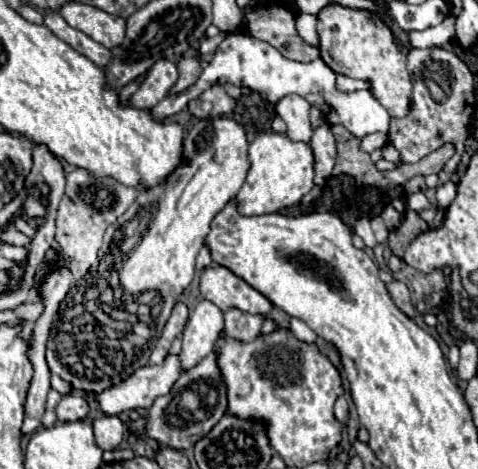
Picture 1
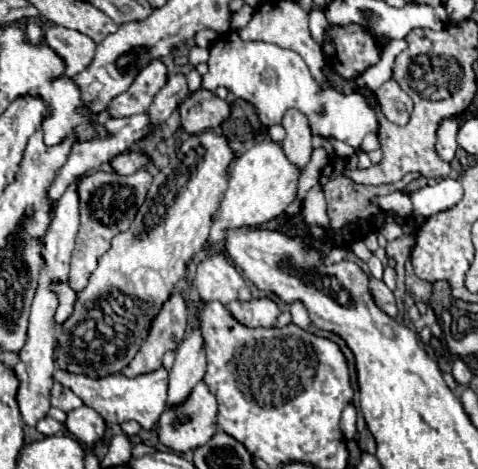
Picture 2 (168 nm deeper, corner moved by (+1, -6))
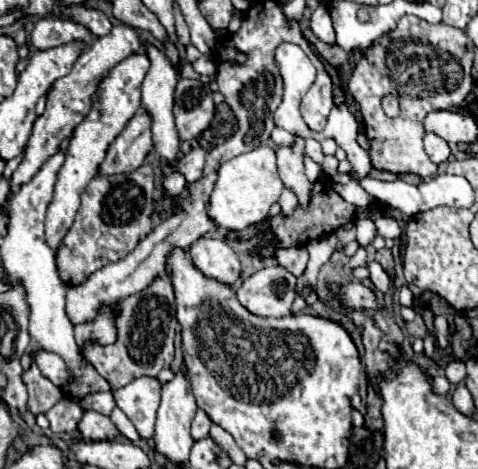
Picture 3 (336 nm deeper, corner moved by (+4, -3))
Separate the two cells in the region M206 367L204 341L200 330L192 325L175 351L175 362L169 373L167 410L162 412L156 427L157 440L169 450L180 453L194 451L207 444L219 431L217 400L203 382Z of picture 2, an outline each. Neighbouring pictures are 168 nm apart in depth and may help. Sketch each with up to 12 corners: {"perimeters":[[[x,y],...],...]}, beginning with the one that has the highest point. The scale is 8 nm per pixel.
{"perimeters":[[[194,325],[175,351],[166,407],[180,406],[203,381],[207,361]],[[200,381],[162,412],[157,440],[185,453],[219,431],[217,400]]]}

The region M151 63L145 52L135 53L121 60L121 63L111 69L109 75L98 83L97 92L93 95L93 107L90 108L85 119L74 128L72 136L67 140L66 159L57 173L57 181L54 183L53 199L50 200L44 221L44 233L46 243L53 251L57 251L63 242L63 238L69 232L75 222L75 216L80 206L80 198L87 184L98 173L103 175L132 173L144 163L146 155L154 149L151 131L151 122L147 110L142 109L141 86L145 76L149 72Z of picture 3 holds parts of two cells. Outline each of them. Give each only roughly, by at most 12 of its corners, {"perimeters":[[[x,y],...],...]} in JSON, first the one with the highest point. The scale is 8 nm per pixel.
{"perimeters":[[[145,52],[98,83],[67,140],[44,221],[57,251],[109,145],[142,109]],[[140,109],[109,145],[99,173],[128,174],[154,149]]]}

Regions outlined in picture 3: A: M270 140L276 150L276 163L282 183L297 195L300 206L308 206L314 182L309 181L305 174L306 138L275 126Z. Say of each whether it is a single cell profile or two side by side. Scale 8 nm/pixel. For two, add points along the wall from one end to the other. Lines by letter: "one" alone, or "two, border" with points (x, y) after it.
A: two, border (294, 134), (291, 144), (277, 145), (275, 147)

